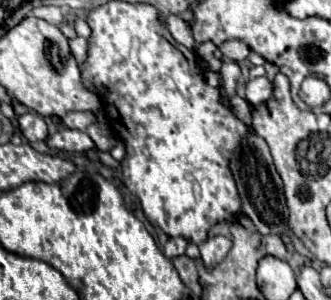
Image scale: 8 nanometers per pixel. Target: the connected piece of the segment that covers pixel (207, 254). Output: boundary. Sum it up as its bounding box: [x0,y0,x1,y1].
[200,237,232,267]

